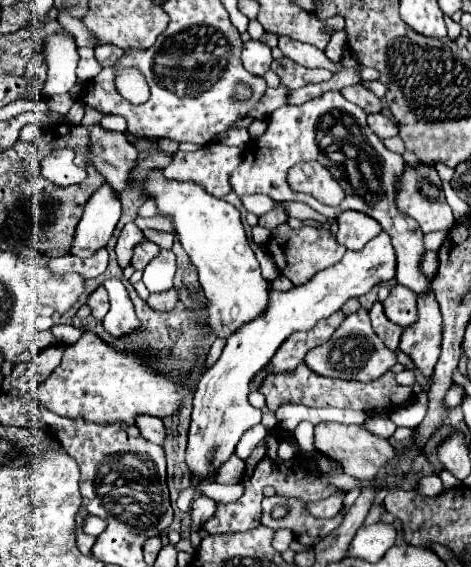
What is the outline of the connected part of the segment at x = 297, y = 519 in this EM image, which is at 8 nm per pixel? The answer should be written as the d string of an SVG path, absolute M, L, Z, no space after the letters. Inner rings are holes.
M280 496L264 498L262 500L262 524L268 528L274 528L274 530L288 528L294 532L294 536L302 544L314 546L318 540L328 536L342 522L342 514L332 520L318 520L318 518L308 516L304 512L304 508L306 508L306 504L300 500L288 500L288 498L280 498ZM276 506L288 506L288 514L284 518L274 518L272 510Z

